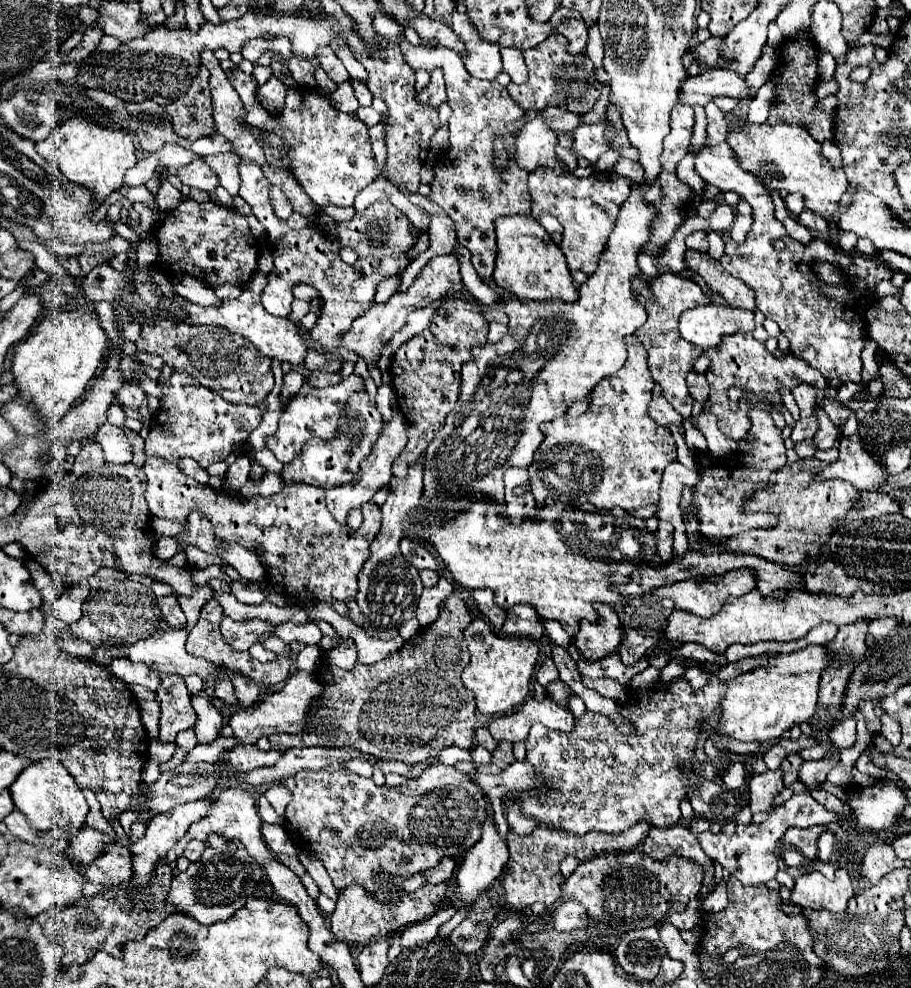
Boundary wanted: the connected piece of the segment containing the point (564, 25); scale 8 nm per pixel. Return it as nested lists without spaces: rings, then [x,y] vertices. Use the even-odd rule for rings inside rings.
[[[558,7],[552,17],[550,17],[550,25],[556,29],[556,33],[564,35],[568,39],[568,51],[570,53],[580,53],[582,49],[586,49],[586,41],[588,41],[588,29],[584,25],[582,19],[568,19],[564,17],[564,7]]]

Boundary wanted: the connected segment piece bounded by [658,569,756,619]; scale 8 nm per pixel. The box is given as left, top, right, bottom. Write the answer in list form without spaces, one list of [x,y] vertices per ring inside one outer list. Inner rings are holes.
[[[736,569],[736,571],[728,571],[726,575],[714,575],[714,577],[696,577],[696,579],[686,579],[674,585],[666,585],[658,589],[658,597],[668,597],[676,603],[678,609],[688,611],[696,617],[708,619],[712,615],[716,615],[720,611],[720,607],[724,605],[724,601],[728,597],[742,597],[744,593],[750,593],[754,589],[754,573],[752,569]]]

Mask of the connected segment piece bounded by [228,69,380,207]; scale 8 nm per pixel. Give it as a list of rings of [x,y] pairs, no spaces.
[[[230,69],[228,81],[244,103],[248,123],[264,131],[264,137],[274,133],[288,143],[292,175],[318,207],[352,207],[354,197],[380,175],[376,169],[368,127],[356,115],[346,115],[334,109],[330,99],[320,91],[308,87],[288,91],[286,107],[282,115],[276,117],[258,103],[258,83],[254,77],[242,73],[240,69]]]

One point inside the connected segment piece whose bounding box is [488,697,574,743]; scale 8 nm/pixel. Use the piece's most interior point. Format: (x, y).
(515, 727)

